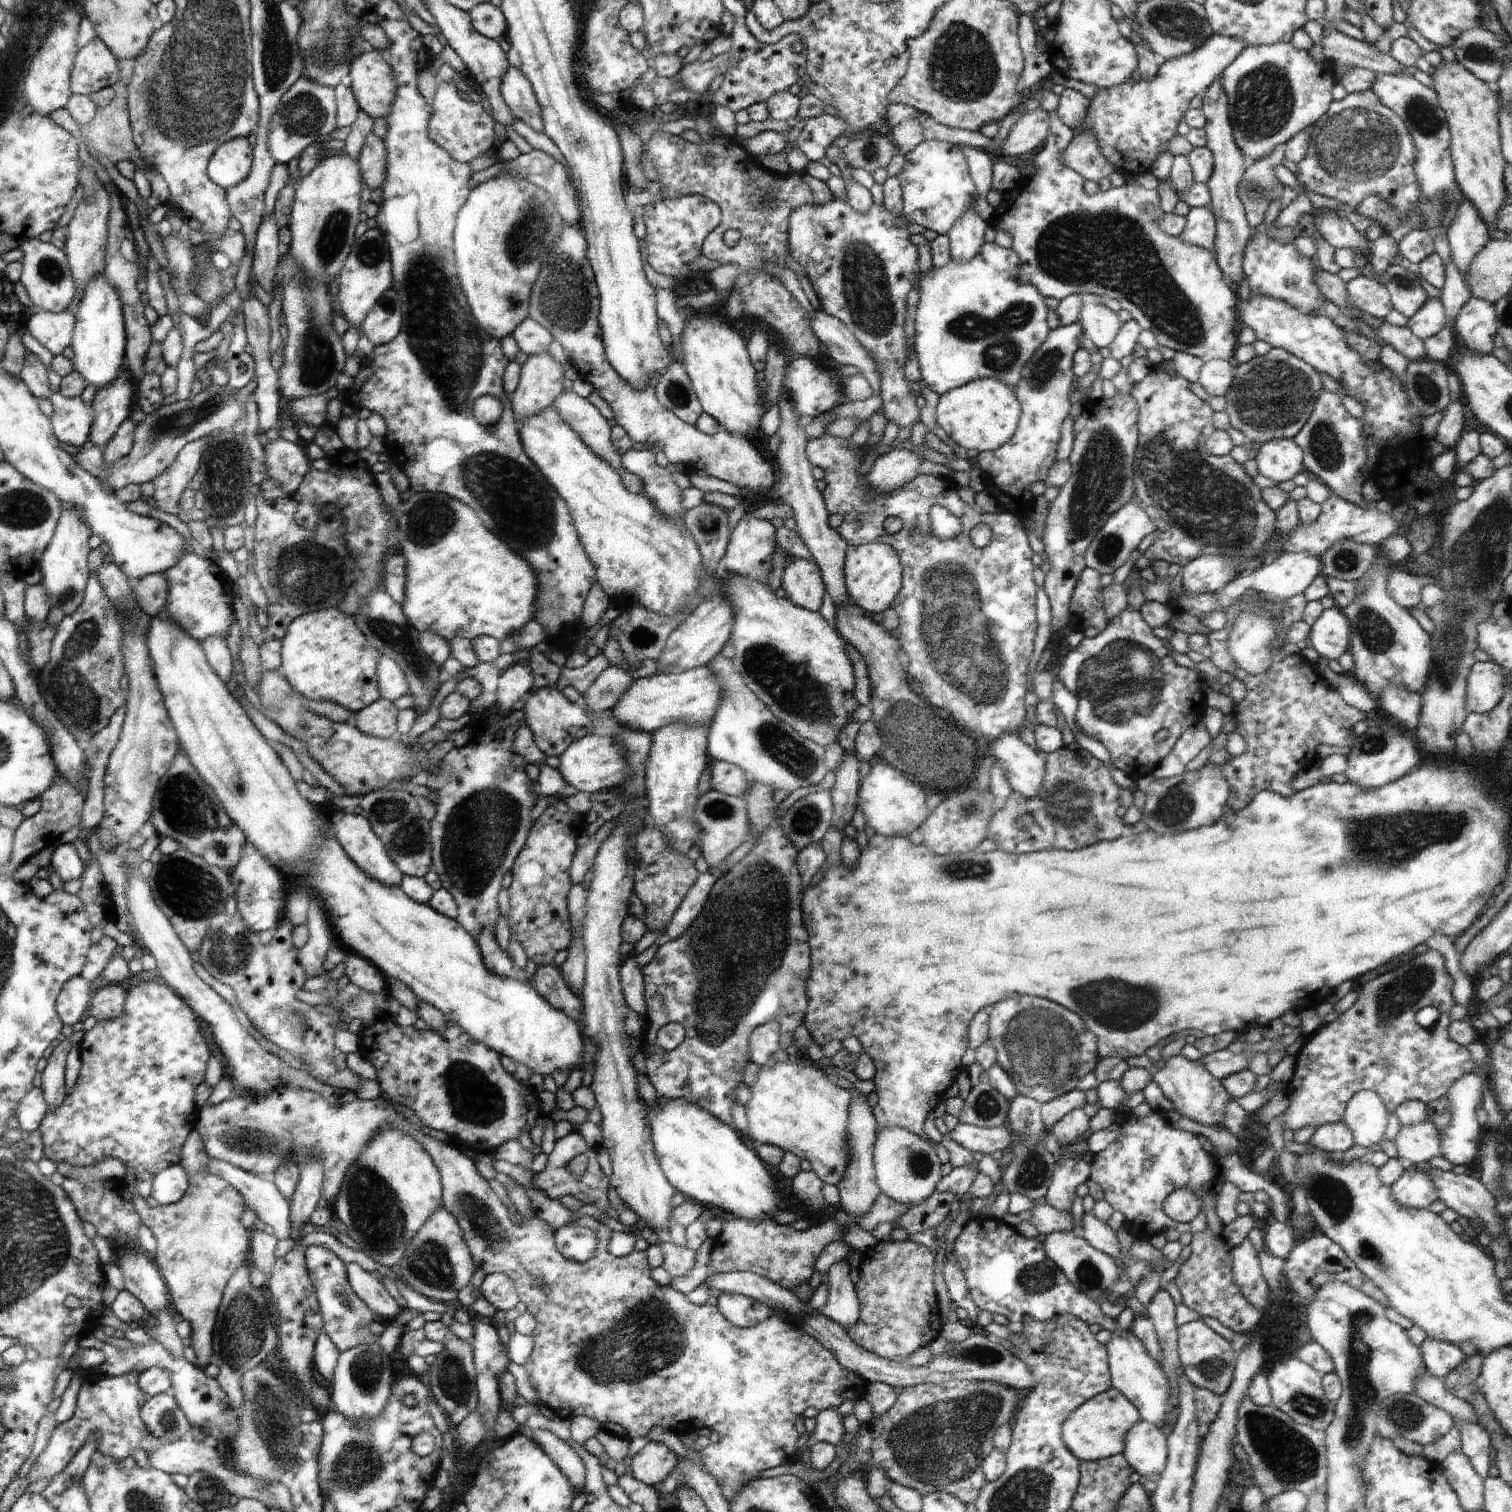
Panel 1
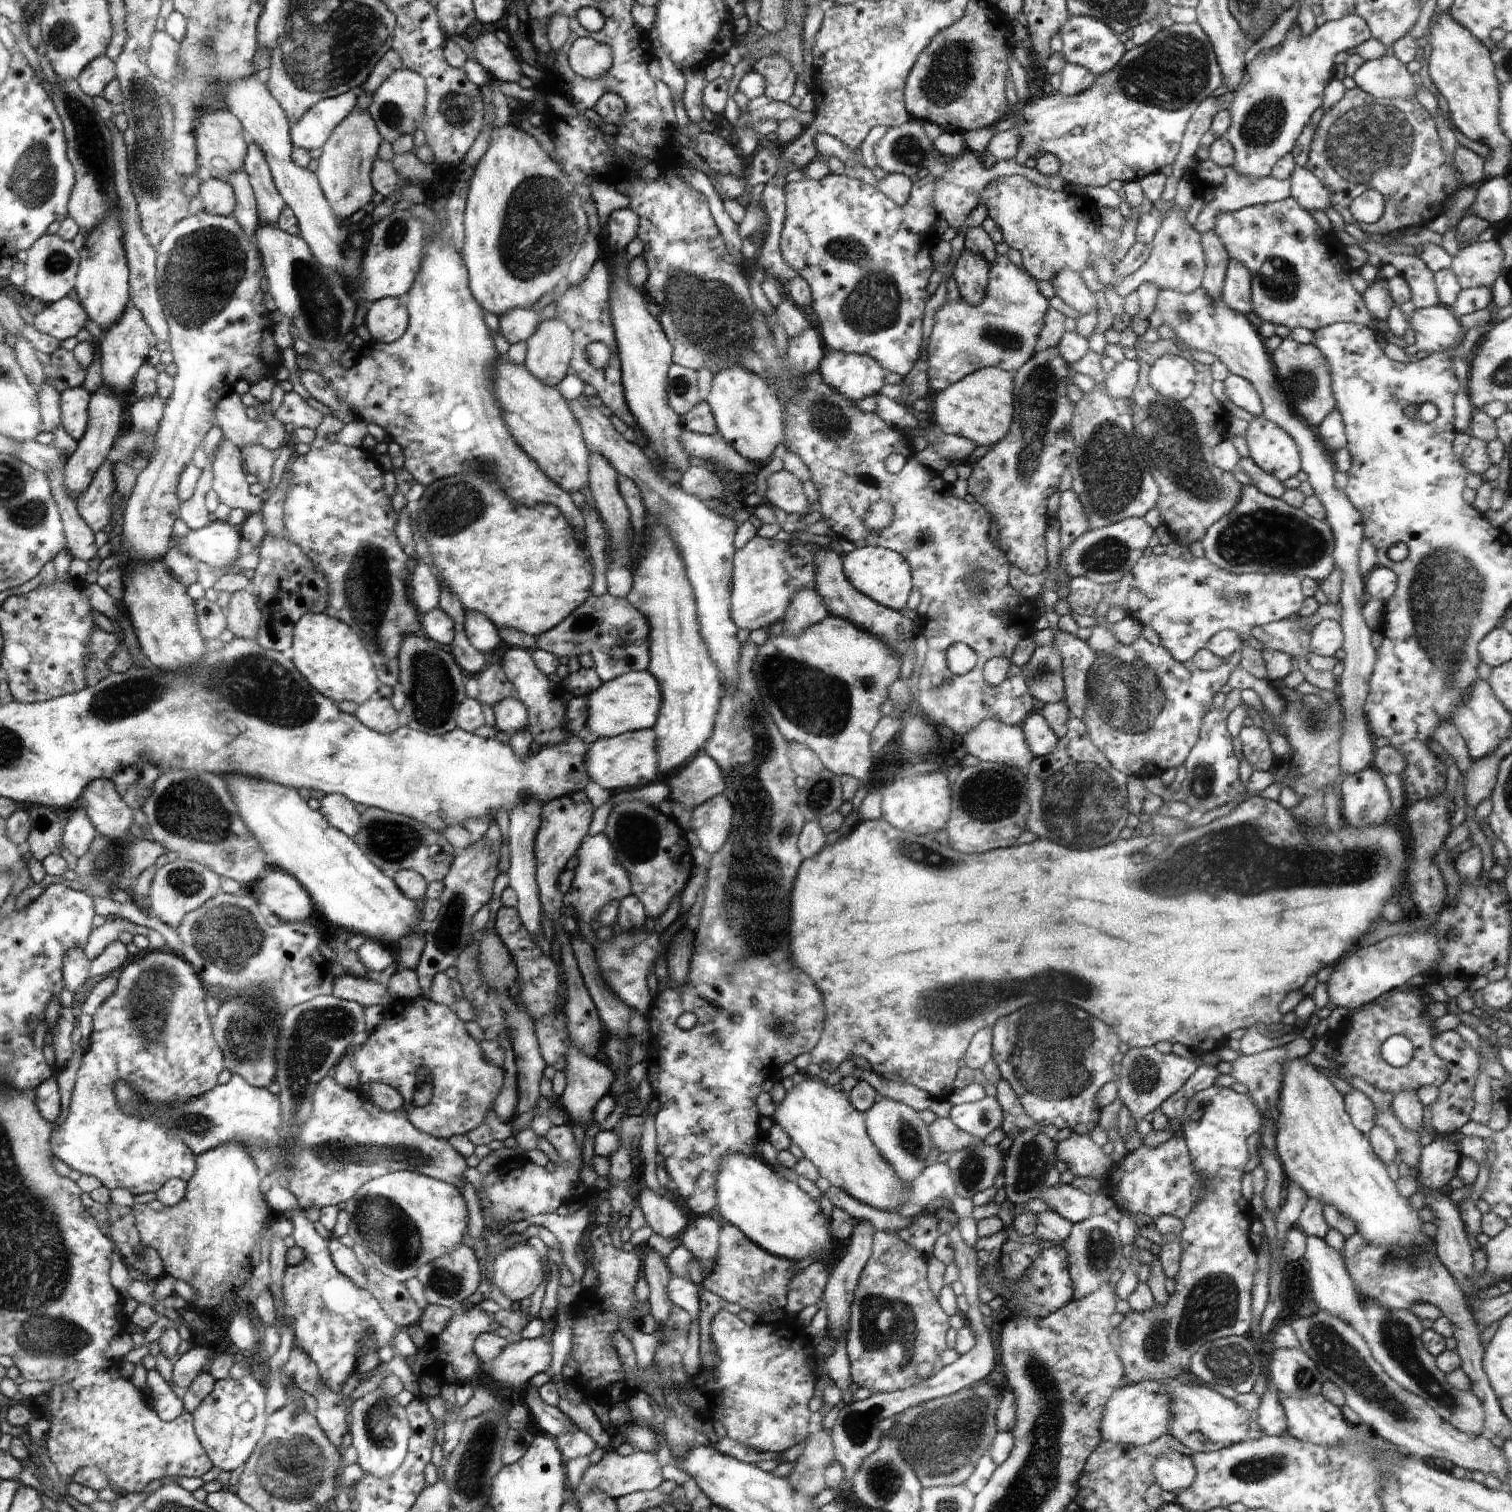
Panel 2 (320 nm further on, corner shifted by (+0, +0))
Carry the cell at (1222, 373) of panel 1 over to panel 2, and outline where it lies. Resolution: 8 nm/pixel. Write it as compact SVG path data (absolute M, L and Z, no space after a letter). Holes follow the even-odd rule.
M1230 374L1223 383L1224 392L1226 392L1226 396L1232 404L1244 409L1255 418L1262 416L1262 402L1250 382L1237 375Z

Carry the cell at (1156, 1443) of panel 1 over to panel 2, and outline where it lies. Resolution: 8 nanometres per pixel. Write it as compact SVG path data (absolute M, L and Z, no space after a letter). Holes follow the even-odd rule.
M1168 1450L1160 1454L1152 1464L1152 1474L1162 1491L1175 1495L1186 1490L1196 1478L1193 1461L1178 1450Z

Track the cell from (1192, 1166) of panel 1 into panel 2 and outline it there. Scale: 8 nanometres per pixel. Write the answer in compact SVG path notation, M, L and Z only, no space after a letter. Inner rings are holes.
M1179 1132L1157 1147L1141 1145L1138 1150L1128 1152L1120 1163L1108 1168L1103 1181L1102 1191L1123 1213L1145 1214L1152 1219L1169 1215L1184 1220L1194 1212L1194 1206L1204 1198L1204 1192L1210 1190L1208 1176L1194 1168L1188 1146Z

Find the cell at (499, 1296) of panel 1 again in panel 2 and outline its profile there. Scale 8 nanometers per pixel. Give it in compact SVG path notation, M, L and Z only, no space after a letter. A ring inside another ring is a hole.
M527 1240L506 1248L493 1265L492 1283L512 1302L528 1298L544 1278L542 1258Z

